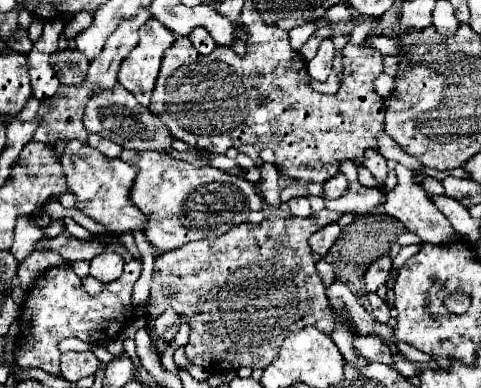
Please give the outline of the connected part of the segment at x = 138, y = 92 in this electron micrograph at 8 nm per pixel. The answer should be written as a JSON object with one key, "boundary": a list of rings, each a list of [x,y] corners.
{"boundary":[[[156,19],[142,25],[140,43],[122,61],[118,71],[118,83],[122,83],[140,105],[150,105],[150,95],[160,71],[164,49],[172,45],[172,33]]]}

